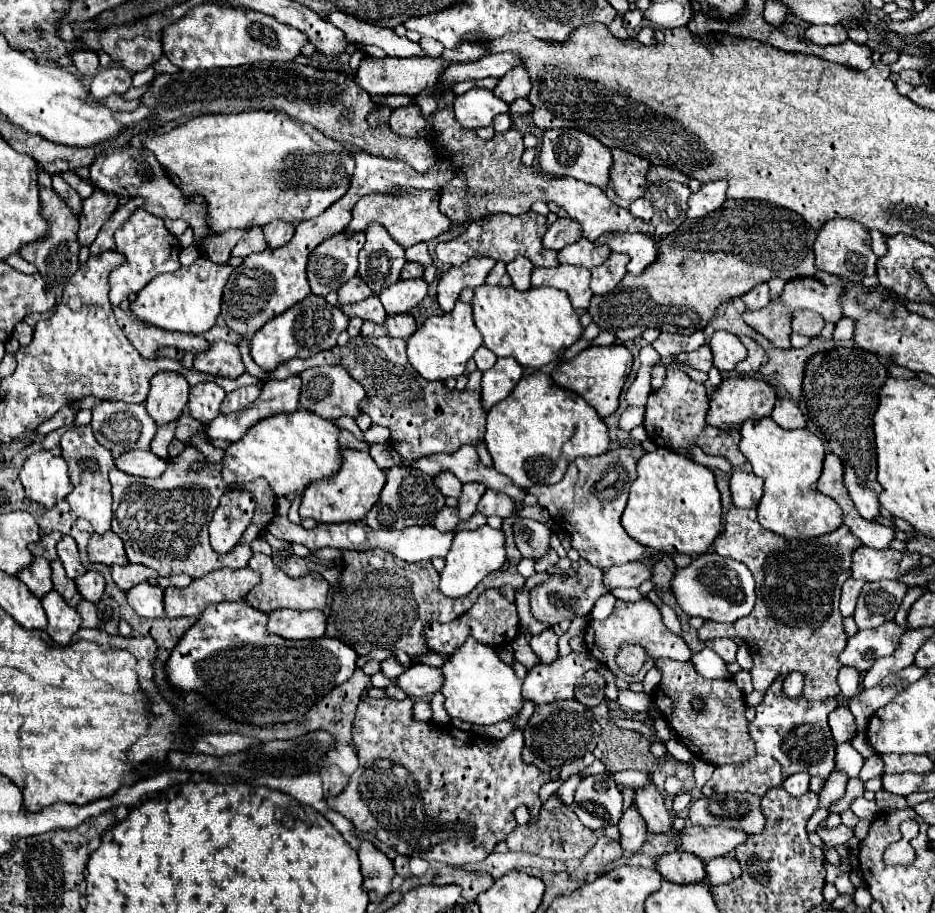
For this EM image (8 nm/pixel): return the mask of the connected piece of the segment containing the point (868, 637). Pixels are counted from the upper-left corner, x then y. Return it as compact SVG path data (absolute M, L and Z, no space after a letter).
M896 621L884 623L876 629L858 629L858 633L848 639L846 649L840 653L840 663L864 673L876 663L876 659L888 657L896 651L906 631L908 629Z

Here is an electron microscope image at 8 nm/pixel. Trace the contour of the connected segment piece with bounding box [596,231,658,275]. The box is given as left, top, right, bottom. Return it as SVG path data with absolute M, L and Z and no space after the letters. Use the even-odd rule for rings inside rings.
M604 233L596 243L604 243L610 247L610 251L618 253L628 253L630 263L628 263L628 273L630 275L640 275L646 267L650 267L658 259L658 245L652 237L644 233Z

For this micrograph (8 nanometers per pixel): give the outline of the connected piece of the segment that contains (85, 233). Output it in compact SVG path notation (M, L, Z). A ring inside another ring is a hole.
M94 191L88 199L82 201L82 211L78 215L78 221L80 221L78 241L80 241L80 245L90 245L96 239L100 227L112 215L116 205L118 205L118 197L112 193L108 195L104 191Z

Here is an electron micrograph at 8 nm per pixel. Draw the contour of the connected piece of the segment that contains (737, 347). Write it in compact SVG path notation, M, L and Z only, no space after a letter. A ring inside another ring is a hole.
M716 331L716 335L710 339L710 349L714 355L714 367L720 371L732 371L746 355L742 341L728 331Z

